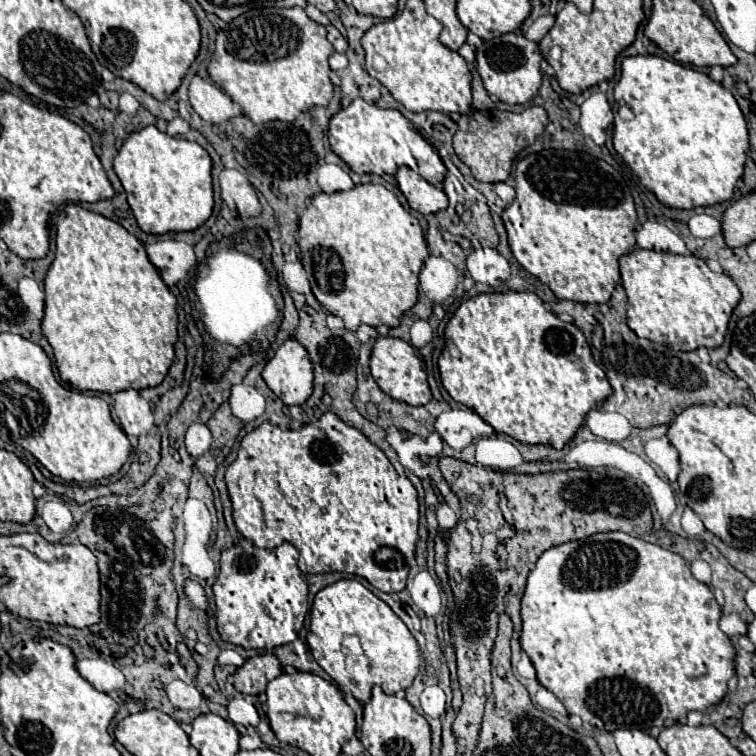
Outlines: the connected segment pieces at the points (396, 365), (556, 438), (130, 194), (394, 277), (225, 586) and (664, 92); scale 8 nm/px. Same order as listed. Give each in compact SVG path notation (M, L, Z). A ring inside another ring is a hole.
M387 336L377 338L373 352L371 352L371 374L373 374L375 382L379 384L379 388L383 388L383 392L387 392L395 400L407 402L411 406L427 404L431 400L431 390L427 384L427 374L423 370L421 356L405 340L387 338Z
M493 292L493 294L479 294L475 298L465 300L457 308L457 312L451 316L451 320L445 328L445 348L439 356L439 372L441 372L441 382L443 382L445 390L451 394L451 398L455 402L461 402L461 404L469 406L471 410L475 410L487 424L491 424L495 428L495 432L507 434L525 444L551 444L557 450L561 450L563 446L567 446L571 442L575 432L583 426L587 412L593 408L599 408L613 394L613 388L611 388L605 372L595 364L595 360L591 356L591 348L589 348L583 332L575 324L561 322L553 312L549 312L543 306L541 298L533 292Z
M155 126L133 132L115 156L113 168L127 192L127 202L143 232L191 232L207 222L213 210L213 160L205 148L185 138L173 138Z
M359 184L347 192L317 194L311 206L299 218L299 260L311 282L311 290L321 306L339 316L347 330L357 330L361 324L369 326L399 326L401 316L415 306L419 272L429 256L419 220L411 216L397 196L381 184Z
M283 542L275 550L233 546L221 552L221 568L213 586L217 604L217 628L223 640L243 648L275 648L289 644L303 628L307 602L307 582L297 568L299 552Z
M651 54L629 56L621 64L615 103L615 152L661 204L689 210L727 202L733 196L735 184L743 176L749 132L729 90L679 62Z

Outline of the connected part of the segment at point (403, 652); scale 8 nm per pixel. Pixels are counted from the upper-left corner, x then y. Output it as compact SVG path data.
M337 580L317 592L311 606L307 644L317 664L344 693L369 702L371 688L379 684L387 694L407 690L421 666L419 644L403 620L357 580Z

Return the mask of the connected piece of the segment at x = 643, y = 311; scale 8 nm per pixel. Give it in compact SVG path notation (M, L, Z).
M635 248L619 258L623 288L627 292L627 324L639 336L673 350L691 352L701 346L723 344L733 308L741 300L737 284L727 274L709 270L705 260Z

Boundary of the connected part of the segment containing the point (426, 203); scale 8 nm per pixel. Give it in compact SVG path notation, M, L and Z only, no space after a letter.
M401 166L397 172L397 184L409 206L421 214L435 214L447 208L447 196L443 190L429 184L409 166Z

